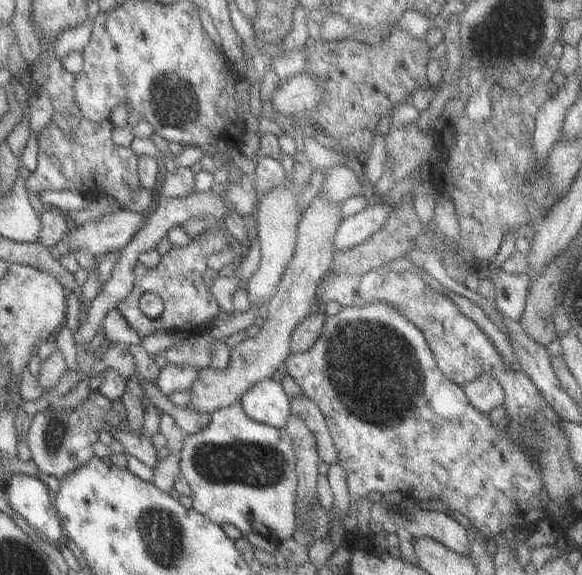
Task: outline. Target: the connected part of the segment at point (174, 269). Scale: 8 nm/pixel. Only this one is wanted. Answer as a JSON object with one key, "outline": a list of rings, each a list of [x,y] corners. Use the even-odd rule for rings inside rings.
{"outline":[[[217,226],[211,227],[199,236],[191,238],[191,241],[186,245],[173,245],[166,255],[161,256],[156,267],[144,271],[142,275],[136,273],[135,289],[117,307],[126,318],[128,326],[140,338],[163,330],[177,331],[182,329],[182,331],[188,331],[202,327],[202,325],[210,326],[212,320],[219,315],[220,310],[216,299],[210,293],[210,289],[204,285],[202,274],[210,270],[206,257],[221,251],[224,242],[220,229]],[[145,293],[162,298],[164,311],[160,317],[150,319],[141,312],[138,303]]]}

